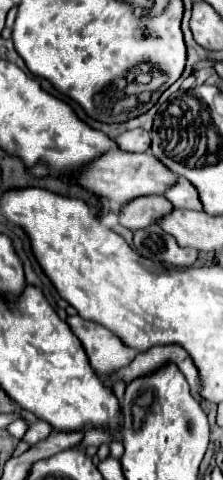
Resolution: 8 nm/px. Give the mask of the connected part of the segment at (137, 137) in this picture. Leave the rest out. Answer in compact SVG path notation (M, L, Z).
M132 129L124 131L122 135L116 137L116 143L122 151L138 153L138 151L148 151L150 149L150 133L144 129Z

